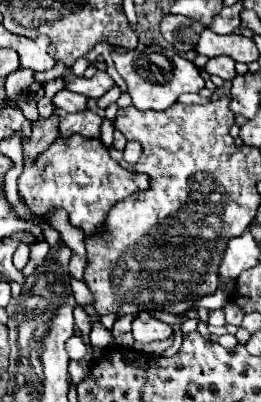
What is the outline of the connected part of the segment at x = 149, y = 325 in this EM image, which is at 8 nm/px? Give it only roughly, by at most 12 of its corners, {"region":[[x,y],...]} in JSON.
{"region":[[139,312],[133,338],[139,344],[165,340],[171,326]]}

